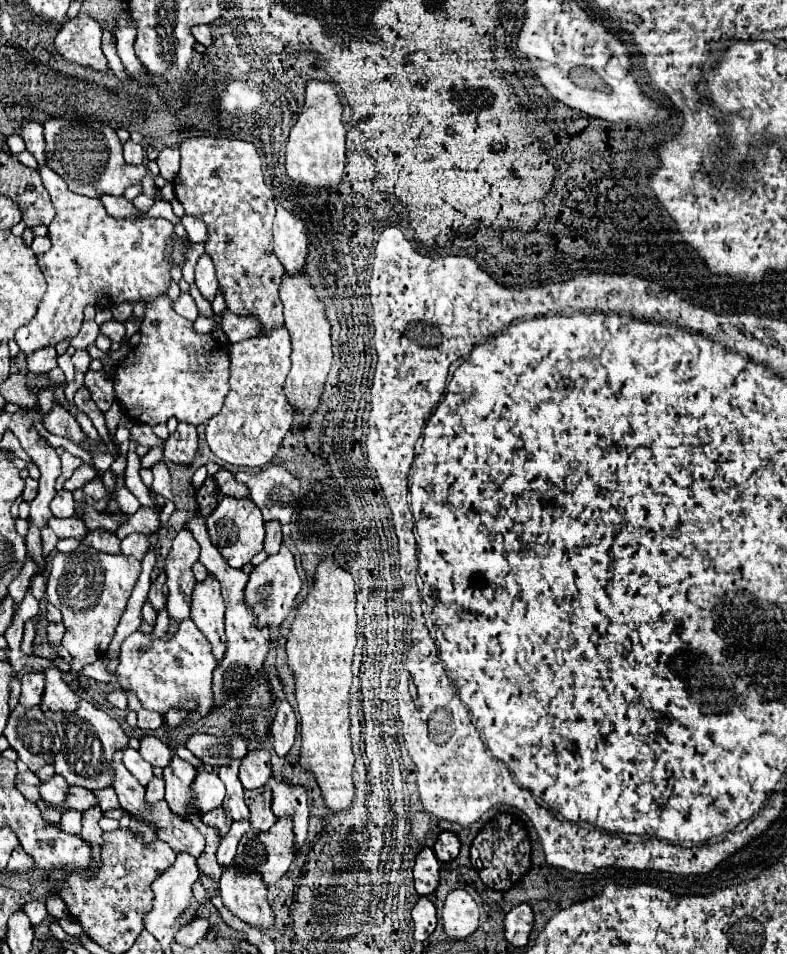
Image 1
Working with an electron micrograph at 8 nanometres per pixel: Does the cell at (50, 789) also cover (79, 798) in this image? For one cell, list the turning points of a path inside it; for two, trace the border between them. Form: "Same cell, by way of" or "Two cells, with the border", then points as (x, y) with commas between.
Two cells, with the border (54, 806), (62, 805), (66, 801), (66, 796), (70, 787)

